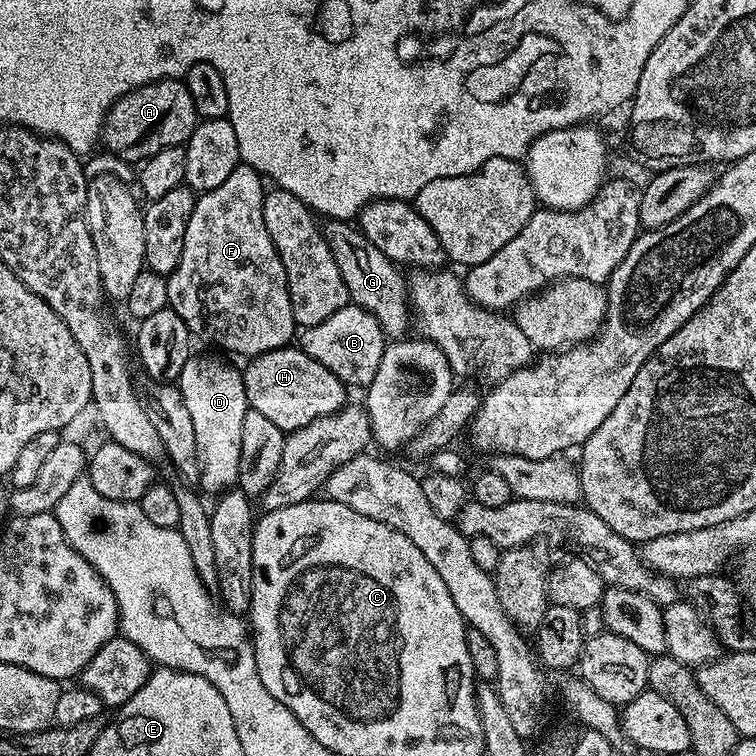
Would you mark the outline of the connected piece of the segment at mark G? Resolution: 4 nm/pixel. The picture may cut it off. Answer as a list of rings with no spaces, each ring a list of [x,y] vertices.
[[[328,220],[322,231],[324,241],[330,246],[330,254],[334,254],[334,262],[338,262],[338,274],[342,274],[342,282],[346,282],[349,301],[366,309],[380,324],[385,337],[407,337],[410,305],[405,273],[390,258],[386,258],[386,254],[382,254],[374,242],[365,238],[355,223]]]

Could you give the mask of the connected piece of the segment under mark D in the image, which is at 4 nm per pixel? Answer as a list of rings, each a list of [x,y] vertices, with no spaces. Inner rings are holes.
[[[192,354],[186,366],[182,366],[178,387],[194,421],[200,467],[199,491],[219,494],[237,487],[239,460],[242,458],[242,422],[249,410],[243,371],[224,360]]]

